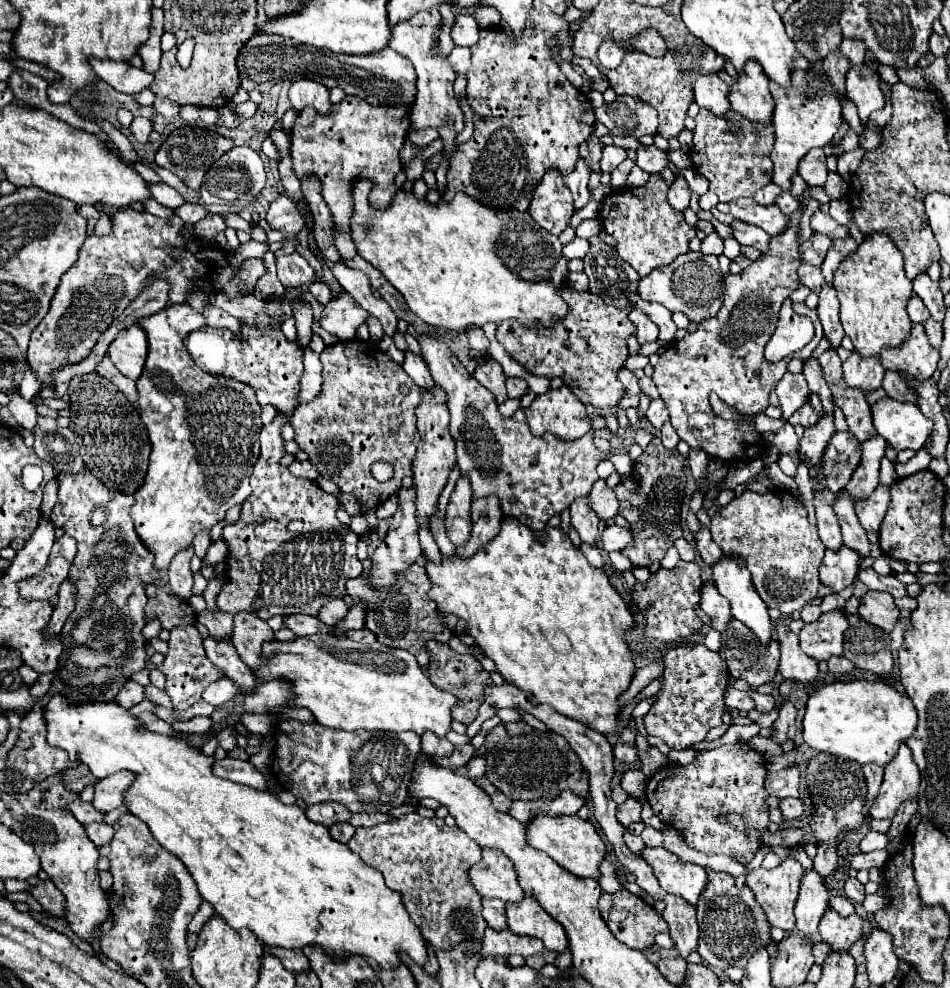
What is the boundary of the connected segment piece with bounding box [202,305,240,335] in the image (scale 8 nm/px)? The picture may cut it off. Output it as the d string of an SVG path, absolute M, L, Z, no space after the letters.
M206 305L202 315L206 317L206 323L208 327L216 327L216 329L230 329L232 333L240 333L240 321L232 315L228 315L226 311L214 307L214 305Z

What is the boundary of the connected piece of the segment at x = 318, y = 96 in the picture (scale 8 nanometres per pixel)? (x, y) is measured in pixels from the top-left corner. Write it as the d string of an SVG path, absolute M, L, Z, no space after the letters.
M296 79L290 85L290 101L296 111L302 111L304 107L314 107L318 113L330 113L330 99L328 89L324 85L318 85L318 81L312 79Z

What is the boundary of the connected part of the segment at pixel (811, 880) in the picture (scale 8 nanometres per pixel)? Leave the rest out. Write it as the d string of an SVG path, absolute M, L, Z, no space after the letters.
M812 867L802 873L800 881L800 897L796 901L796 929L804 935L812 935L818 931L820 917L828 909L828 883L822 875L818 875Z

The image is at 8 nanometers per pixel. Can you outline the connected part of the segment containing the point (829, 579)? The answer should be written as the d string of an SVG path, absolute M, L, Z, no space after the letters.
M842 545L842 549L838 549L838 551L826 549L824 561L820 565L820 579L834 593L842 591L850 583L854 583L854 579L858 575L858 563L860 563L858 553L848 549L846 545Z

